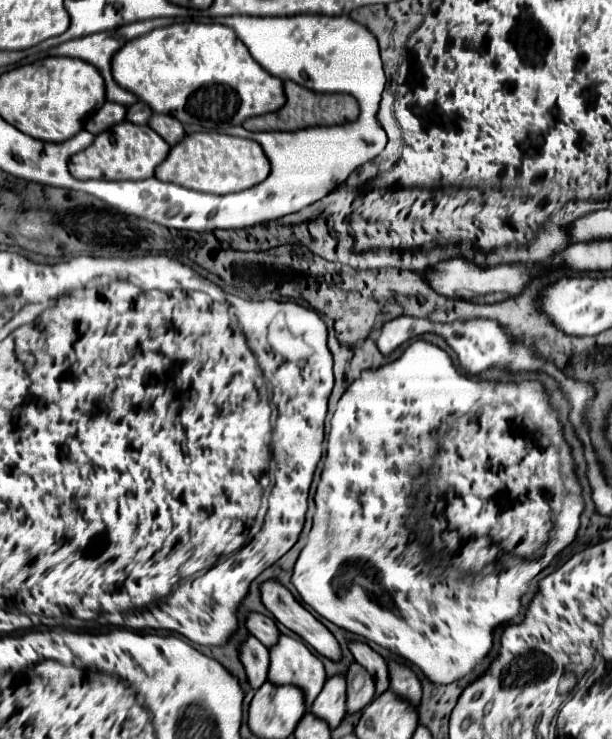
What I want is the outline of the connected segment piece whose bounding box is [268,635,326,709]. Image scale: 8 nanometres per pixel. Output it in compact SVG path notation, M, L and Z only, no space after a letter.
M282 635L270 649L268 681L274 685L294 685L304 693L306 709L314 703L326 683L326 671L316 653L302 641Z

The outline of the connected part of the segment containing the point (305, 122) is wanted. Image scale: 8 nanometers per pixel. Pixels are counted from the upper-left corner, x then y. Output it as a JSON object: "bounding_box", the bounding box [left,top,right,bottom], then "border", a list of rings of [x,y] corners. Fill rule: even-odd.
{"bounding_box":[242,81,358,131],"border":[[[284,81],[286,105],[274,113],[266,113],[264,117],[250,117],[242,123],[248,131],[296,131],[312,125],[340,125],[348,121],[356,121],[358,103],[352,95],[346,93],[314,93],[294,81]]]}

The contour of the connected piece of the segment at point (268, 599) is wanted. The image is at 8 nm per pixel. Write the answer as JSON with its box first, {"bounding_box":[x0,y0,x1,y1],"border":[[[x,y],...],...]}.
{"bounding_box":[262,583,342,661],"border":[[[264,583],[262,603],[276,617],[276,621],[302,637],[320,655],[328,657],[330,661],[342,659],[342,649],[336,637],[310,611],[306,611],[286,587],[282,587],[280,583]]]}

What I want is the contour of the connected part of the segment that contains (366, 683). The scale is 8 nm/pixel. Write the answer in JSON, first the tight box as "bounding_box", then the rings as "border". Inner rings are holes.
{"bounding_box":[346,663,374,715],"border":[[[352,663],[346,681],[348,681],[346,713],[354,715],[374,701],[374,679],[362,665]]]}

